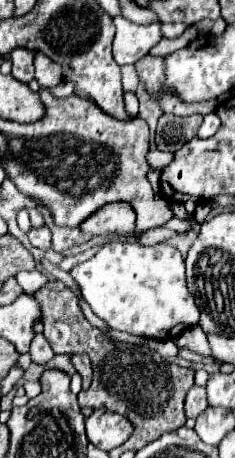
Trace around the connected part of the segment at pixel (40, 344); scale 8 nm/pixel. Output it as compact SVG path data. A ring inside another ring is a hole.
M36 334L34 340L32 340L32 346L30 346L30 358L34 364L46 364L54 358L52 354L52 348L48 346L48 340L42 336L42 334Z

